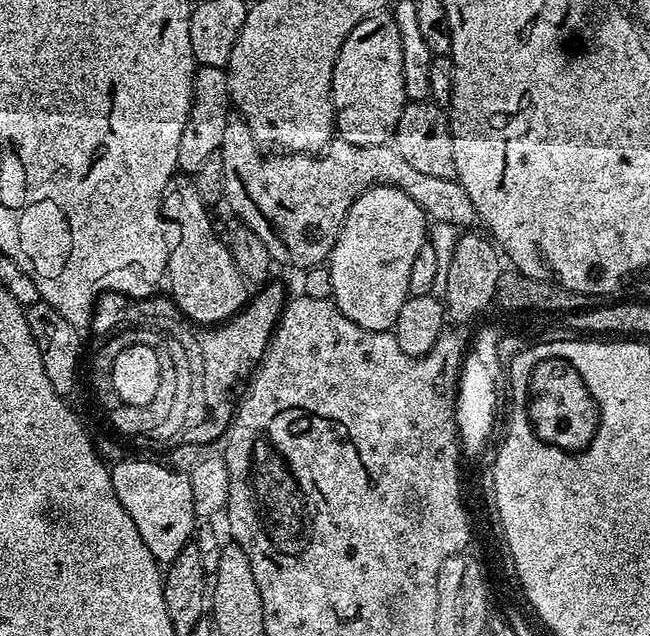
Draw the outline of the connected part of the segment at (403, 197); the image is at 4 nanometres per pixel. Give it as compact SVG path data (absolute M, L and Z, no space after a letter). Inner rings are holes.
M375 184L365 190L350 206L346 222L326 264L333 276L333 297L342 314L371 332L383 334L387 328L389 331L395 325L398 310L402 310L408 300L410 266L414 266L414 258L418 255L418 250L422 250L429 232L430 224L424 211L418 206L418 202L414 202L402 190L392 184Z

